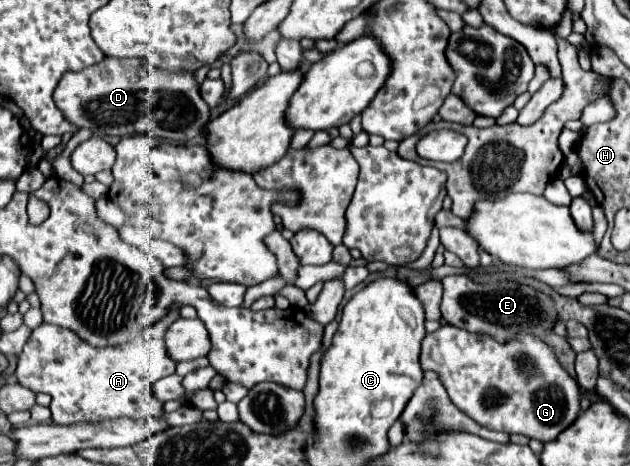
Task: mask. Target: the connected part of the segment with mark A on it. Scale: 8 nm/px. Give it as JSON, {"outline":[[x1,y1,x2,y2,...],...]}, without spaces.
{"outline":[[172,304,162,320,146,328,136,340,116,348,92,348,90,344,84,344,80,336,74,336,72,330,42,324,32,332,20,354,16,378,22,386,52,396,50,410,56,424,92,422,118,416,132,416,136,420,160,418,164,414,164,402,154,396,152,386,176,370,176,362,164,348,164,334,178,314,180,306]]}

